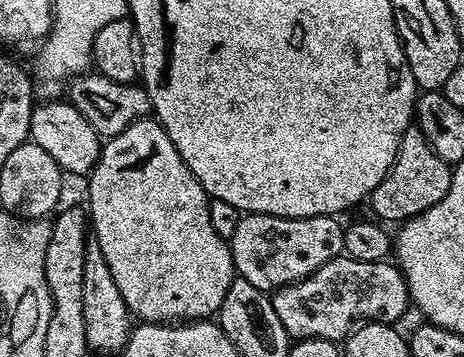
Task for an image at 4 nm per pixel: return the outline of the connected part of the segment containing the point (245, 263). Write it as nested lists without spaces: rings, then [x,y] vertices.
[[[245,213],[240,216],[237,223],[237,231],[229,238],[235,272],[244,277],[253,287],[257,287],[262,293],[272,294],[276,289],[292,285],[309,276],[317,267],[329,263],[333,258],[340,256],[343,250],[344,226],[338,225],[334,216],[326,217],[278,217],[277,215],[265,215],[264,213]]]

